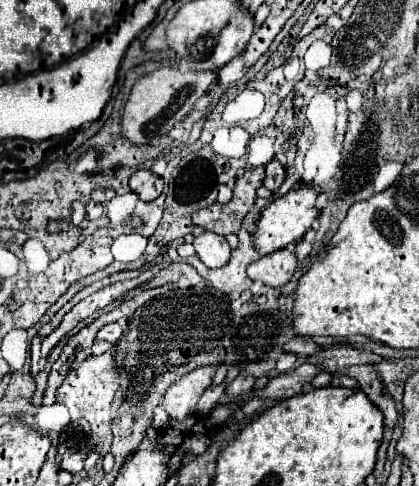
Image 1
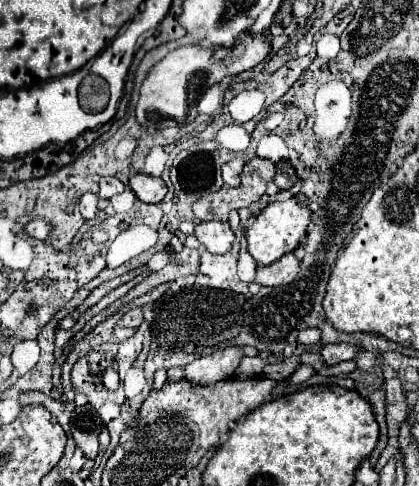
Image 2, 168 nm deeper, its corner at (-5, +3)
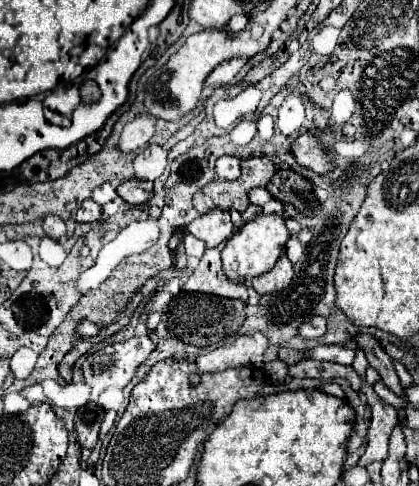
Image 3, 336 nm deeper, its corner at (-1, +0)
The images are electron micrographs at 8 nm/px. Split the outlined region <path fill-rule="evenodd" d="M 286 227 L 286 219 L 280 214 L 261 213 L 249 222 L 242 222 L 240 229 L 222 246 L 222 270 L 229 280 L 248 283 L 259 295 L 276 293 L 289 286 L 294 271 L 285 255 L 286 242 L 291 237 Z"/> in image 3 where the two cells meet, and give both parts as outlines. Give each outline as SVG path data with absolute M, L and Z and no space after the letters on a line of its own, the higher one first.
M261 213L249 222L242 222L240 229L222 246L222 270L229 280L248 283L252 278L272 270L277 260L285 255L286 242L291 237L286 227L286 219L280 214Z
M284 255L277 260L272 270L261 276L256 276L256 278L252 278L248 282L248 286L254 288L259 295L272 294L289 286L292 283L293 276L293 264Z

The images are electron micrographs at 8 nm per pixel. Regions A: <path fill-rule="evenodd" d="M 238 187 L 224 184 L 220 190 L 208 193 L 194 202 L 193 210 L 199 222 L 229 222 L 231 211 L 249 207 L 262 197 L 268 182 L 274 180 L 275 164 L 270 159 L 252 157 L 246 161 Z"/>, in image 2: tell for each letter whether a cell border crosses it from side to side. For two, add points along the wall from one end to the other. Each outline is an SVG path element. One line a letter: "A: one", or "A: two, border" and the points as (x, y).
A: one

